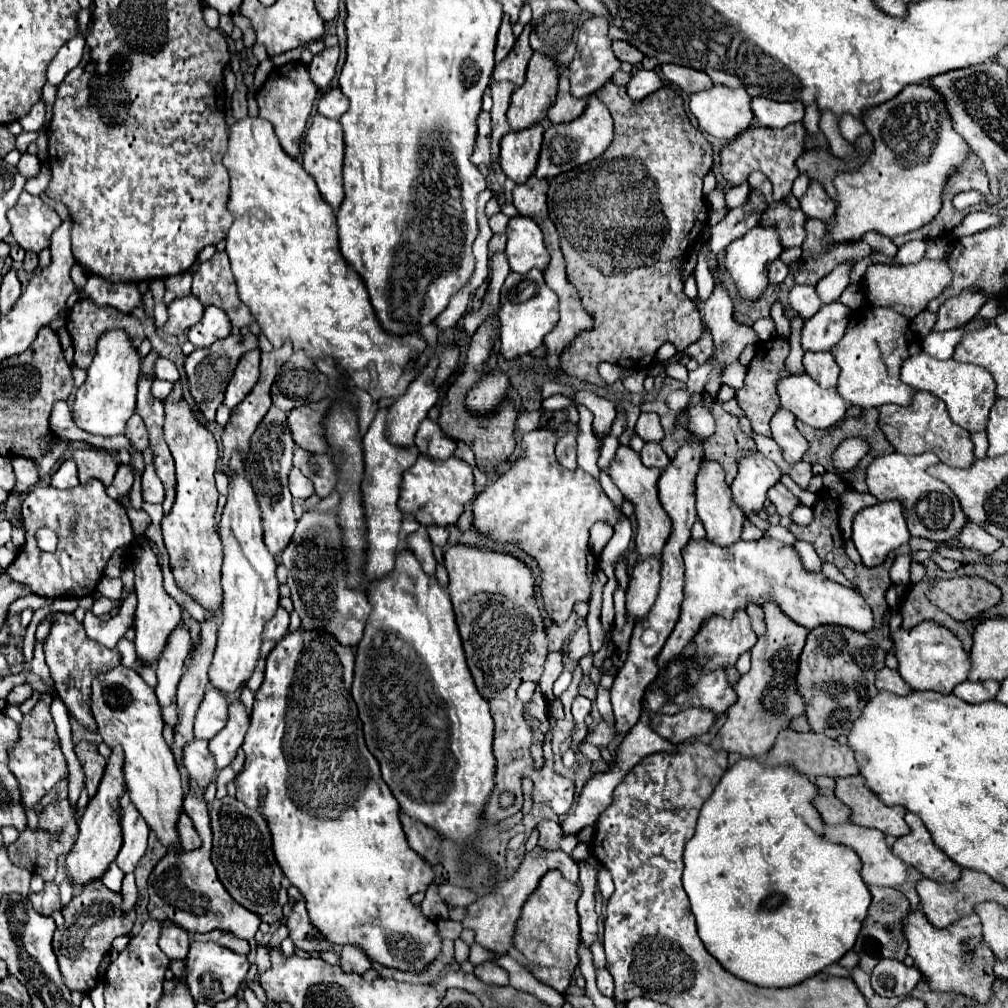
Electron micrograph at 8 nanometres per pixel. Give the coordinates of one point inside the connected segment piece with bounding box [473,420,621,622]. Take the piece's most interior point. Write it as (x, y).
(537, 502)

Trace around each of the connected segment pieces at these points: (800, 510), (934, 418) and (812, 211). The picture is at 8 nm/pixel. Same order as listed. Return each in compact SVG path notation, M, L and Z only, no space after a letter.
M799 504L799 506L793 510L791 520L793 520L795 524L807 526L807 524L811 524L811 522L813 522L813 510L811 510L811 508L807 508L807 506L803 506L803 504Z
M917 392L911 406L881 406L879 410L879 426L885 432L887 440L901 454L923 454L933 452L941 462L953 468L969 468L975 460L971 434L955 426L945 410L945 404L929 392Z
M811 182L807 194L799 202L801 202L801 210L805 212L807 218L817 218L821 222L827 222L835 212L833 200L825 194L825 190L819 182Z

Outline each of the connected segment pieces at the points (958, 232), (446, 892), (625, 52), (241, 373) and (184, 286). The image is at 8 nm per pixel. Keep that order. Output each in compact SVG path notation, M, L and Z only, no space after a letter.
M973 212L973 214L967 214L965 220L961 222L961 226L957 226L951 234L955 238L963 238L963 236L971 236L971 234L977 234L977 232L983 232L991 226L999 226L1005 218L1001 216L995 216L995 214L989 214L989 212Z
M441 884L439 896L449 906L469 906L471 902L477 900L477 894L469 894L469 890L461 886L453 886L453 884Z
M615 40L613 42L613 52L621 62L629 62L629 64L641 64L641 60L645 58L635 46L629 46L629 42L623 40Z
M259 348L249 350L247 354L241 356L241 360L235 368L235 374L225 392L225 400L223 400L225 406L235 408L253 390L253 386L259 378L259 356L261 356Z
M179 274L177 278L167 278L165 280L165 304L171 304L179 296L187 296L191 292L191 274Z

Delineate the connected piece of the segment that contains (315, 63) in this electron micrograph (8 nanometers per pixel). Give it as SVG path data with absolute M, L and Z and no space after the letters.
M325 48L321 54L315 54L311 64L309 64L309 74L311 80L319 90L327 90L329 82L335 76L335 66L339 60L339 48Z

